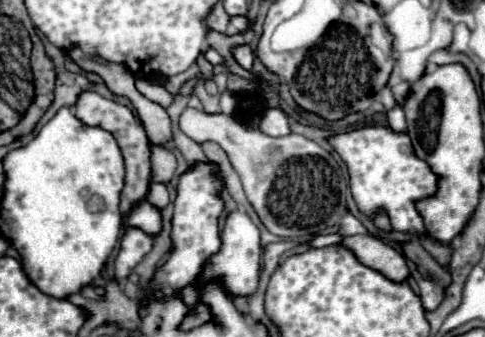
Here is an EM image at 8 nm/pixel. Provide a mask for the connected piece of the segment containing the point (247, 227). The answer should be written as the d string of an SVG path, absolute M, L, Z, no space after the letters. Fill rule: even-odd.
M233 211L225 219L225 227L221 231L221 249L217 255L209 257L201 281L211 281L219 279L231 295L251 295L257 289L259 283L259 263L261 263L261 243L259 243L259 229L257 225L249 219L247 213Z

